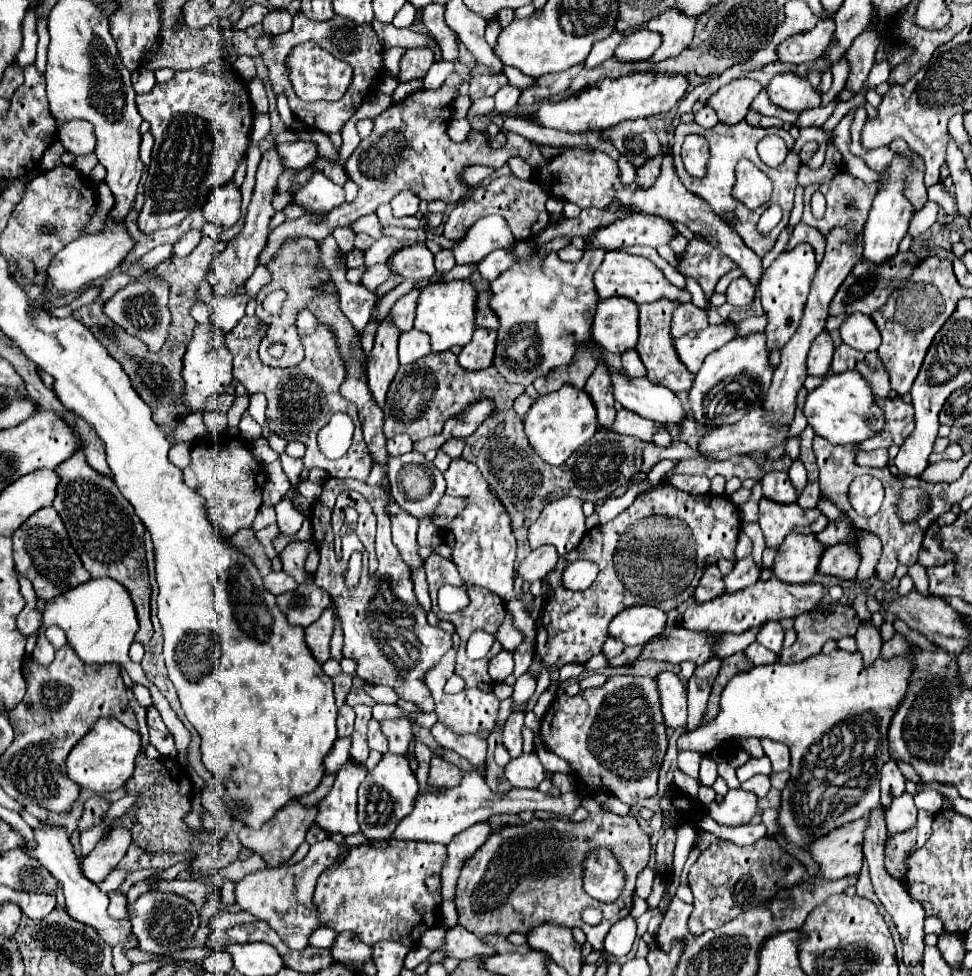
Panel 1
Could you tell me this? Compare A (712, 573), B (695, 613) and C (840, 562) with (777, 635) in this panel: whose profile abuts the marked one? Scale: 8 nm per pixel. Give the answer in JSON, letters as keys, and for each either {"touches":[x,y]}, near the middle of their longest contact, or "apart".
{"A":"apart","B":{"touches":[769,619]},"C":"apart"}

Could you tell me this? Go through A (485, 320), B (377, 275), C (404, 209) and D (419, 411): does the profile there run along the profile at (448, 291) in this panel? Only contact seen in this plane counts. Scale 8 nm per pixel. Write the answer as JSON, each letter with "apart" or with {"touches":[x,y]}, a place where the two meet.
{"A":{"touches":[476,309]},"B":"apart","C":"apart","D":{"touches":[440,351]}}

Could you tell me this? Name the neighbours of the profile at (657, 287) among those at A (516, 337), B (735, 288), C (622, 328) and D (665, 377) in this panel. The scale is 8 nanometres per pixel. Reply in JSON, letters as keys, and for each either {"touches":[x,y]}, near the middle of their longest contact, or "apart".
{"A":{"touches":[593,276]},"B":"apart","C":{"touches":[620,296]},"D":{"touches":[660,299]}}

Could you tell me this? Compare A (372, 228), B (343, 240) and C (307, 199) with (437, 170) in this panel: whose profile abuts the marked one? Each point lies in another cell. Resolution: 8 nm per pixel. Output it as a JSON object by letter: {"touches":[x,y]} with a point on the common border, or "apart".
{"A":{"touches":[362,217]},"B":{"touches":[340,227]},"C":{"touches":[326,211]}}

